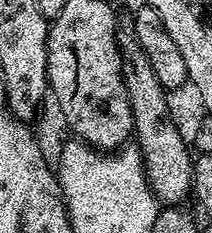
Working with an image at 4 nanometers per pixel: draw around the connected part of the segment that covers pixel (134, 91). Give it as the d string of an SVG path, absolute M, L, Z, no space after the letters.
M118 17L117 47L121 53L123 84L127 88L127 96L133 113L135 145L141 152L149 186L158 203L169 208L180 207L184 203L181 201L185 197L187 199L190 197L193 188L194 159L191 157L190 147L169 118L167 92L163 84L159 84L159 76L155 76L155 72L152 71L151 62L147 60L147 52L139 48L132 17Z

